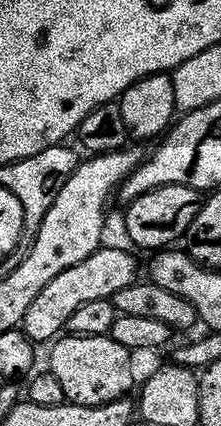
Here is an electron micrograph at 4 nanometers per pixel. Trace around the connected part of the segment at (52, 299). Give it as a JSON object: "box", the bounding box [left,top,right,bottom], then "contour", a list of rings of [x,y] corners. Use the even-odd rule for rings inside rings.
{"box":[20,246,138,342],"contour":[[[99,246],[95,252],[88,254],[88,258],[84,258],[84,262],[76,262],[76,266],[68,266],[68,270],[60,270],[60,274],[56,274],[56,278],[52,278],[52,282],[48,282],[48,286],[44,286],[44,290],[40,290],[36,298],[32,298],[32,306],[28,306],[20,325],[26,337],[35,342],[53,341],[65,329],[68,318],[72,318],[74,311],[80,310],[84,302],[92,302],[92,298],[108,300],[112,294],[116,294],[116,290],[135,283],[137,276],[134,275],[138,272],[137,262],[122,248],[106,247]]]}

